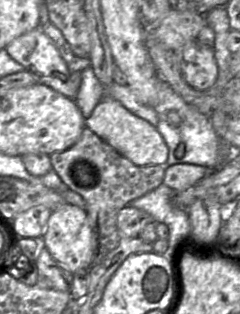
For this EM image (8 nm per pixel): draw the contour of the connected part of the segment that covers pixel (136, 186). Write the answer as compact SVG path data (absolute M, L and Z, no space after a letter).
M87 127L72 147L51 154L50 161L52 169L68 189L79 194L85 201L85 210L96 236L96 252L92 264L99 264L117 247L120 240L118 212L131 201L157 188L165 175L165 165L135 165Z

